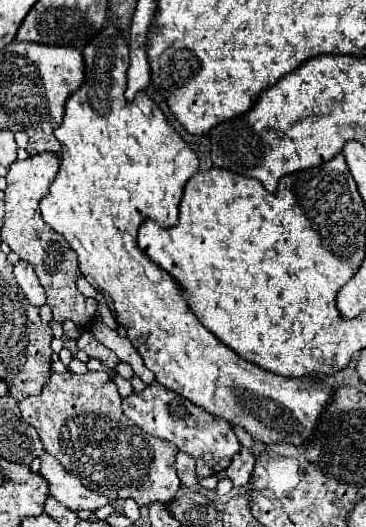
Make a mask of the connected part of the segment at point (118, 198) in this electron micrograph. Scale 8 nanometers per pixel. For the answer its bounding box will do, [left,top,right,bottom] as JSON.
[41,17,333,445]

